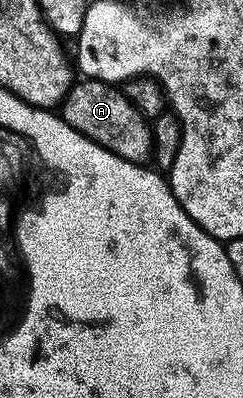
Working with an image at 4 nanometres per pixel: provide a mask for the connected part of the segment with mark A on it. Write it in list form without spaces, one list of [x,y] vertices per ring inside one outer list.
[[[74,80],[69,94],[59,106],[60,117],[87,139],[136,165],[144,165],[153,156],[153,131],[150,122],[136,110],[122,90],[108,81]]]

